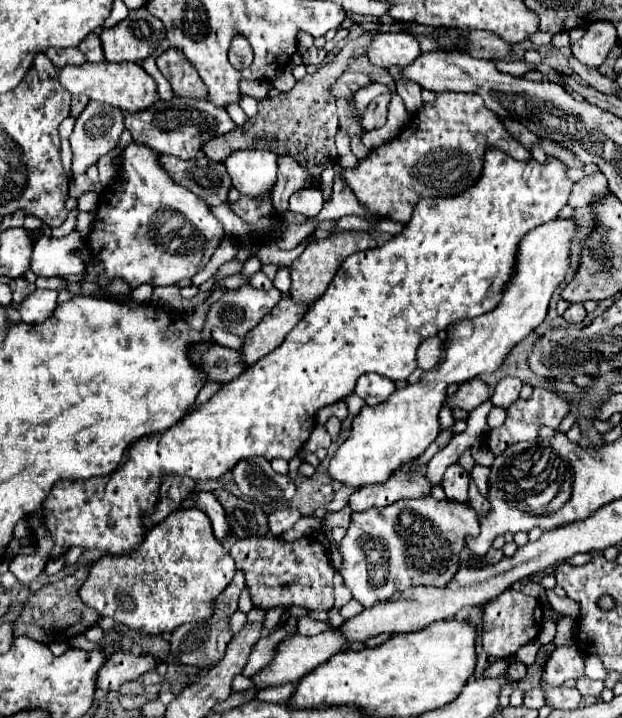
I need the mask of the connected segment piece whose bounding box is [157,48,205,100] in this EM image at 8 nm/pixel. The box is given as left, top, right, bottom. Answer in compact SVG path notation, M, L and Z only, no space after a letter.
M177 48L165 50L157 58L157 68L169 80L169 84L177 96L205 100L205 84L201 82L197 70L193 70L191 62Z

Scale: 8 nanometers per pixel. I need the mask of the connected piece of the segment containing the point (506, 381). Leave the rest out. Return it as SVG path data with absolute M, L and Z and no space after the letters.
M503 378L497 386L495 386L495 392L493 396L489 398L493 406L497 408L509 408L517 398L519 398L519 392L521 392L521 380L519 378Z

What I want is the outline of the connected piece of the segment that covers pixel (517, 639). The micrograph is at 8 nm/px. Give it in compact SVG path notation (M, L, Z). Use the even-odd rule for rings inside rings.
M505 590L503 594L499 594L497 600L485 604L485 630L481 634L483 648L495 658L511 658L521 646L525 646L539 634L541 622L543 610L537 598L515 590Z

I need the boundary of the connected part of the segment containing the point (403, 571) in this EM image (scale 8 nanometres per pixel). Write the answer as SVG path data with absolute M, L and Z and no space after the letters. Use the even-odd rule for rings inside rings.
M433 496L397 500L385 508L353 512L351 526L339 544L343 564L337 572L341 574L345 586L351 590L353 598L363 608L387 602L395 592L403 592L415 586L445 588L461 566L459 554L467 546L467 536L477 534L479 516L467 502L461 504L453 500L435 500ZM407 510L409 514L411 510L421 510L421 518L425 518L425 522L411 514L411 520L415 520L415 532L403 536L399 518Z

